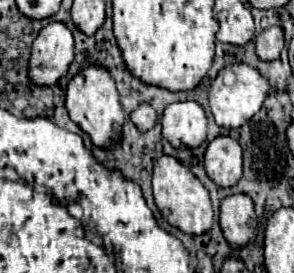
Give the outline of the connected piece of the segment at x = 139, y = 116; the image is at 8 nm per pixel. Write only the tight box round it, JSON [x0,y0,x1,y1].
[129,103,157,131]

